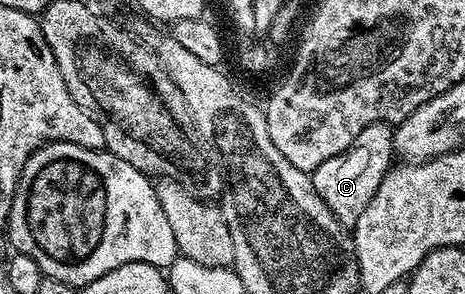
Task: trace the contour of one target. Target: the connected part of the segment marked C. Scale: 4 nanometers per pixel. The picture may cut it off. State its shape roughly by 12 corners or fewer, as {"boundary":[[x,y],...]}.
{"boundary":[[392,123],[369,124],[310,171],[317,196],[354,228],[395,157]]}

